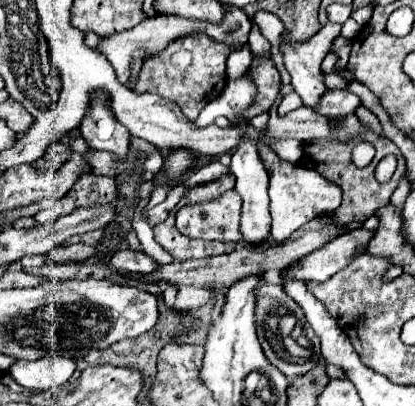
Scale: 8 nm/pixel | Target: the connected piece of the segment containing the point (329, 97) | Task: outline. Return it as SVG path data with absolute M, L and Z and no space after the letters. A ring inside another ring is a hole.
M327 90L319 98L319 104L313 110L319 112L321 116L337 118L337 116L353 114L359 104L361 104L361 100L355 94L351 94L349 90Z

